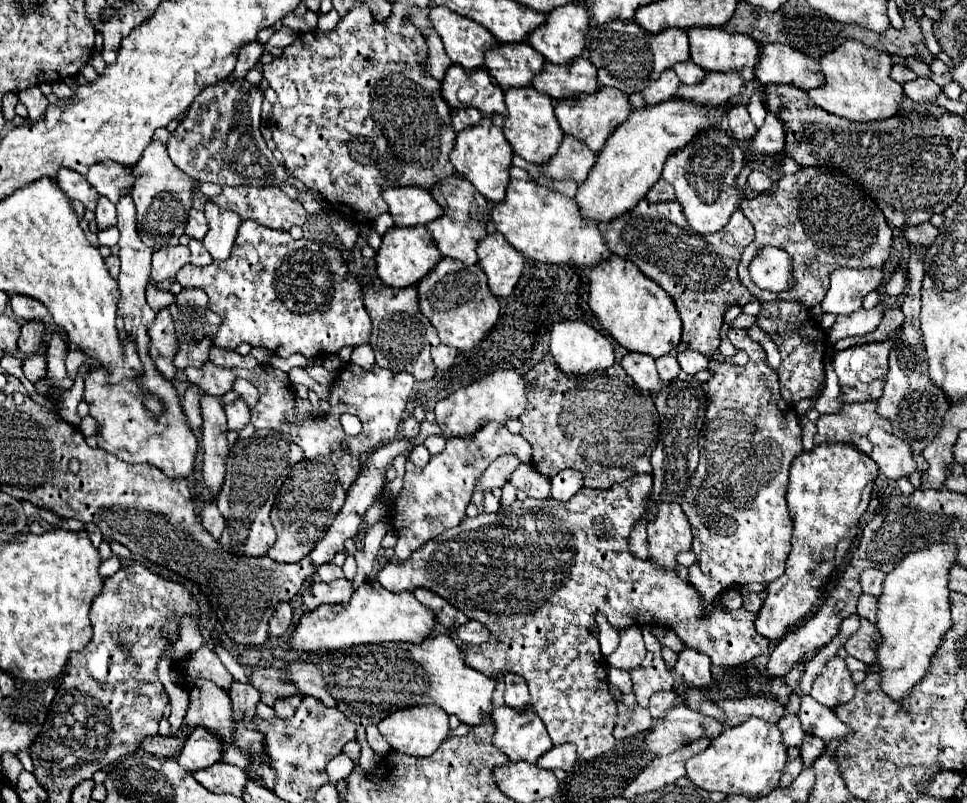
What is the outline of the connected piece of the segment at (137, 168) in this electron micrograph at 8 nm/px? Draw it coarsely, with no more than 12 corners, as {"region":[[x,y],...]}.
{"region":[[154,140],[132,166],[146,246],[180,238],[198,182]]}

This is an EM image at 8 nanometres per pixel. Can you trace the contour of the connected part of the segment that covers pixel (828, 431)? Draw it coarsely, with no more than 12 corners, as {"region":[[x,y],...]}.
{"region":[[876,402],[844,404],[816,422],[818,444],[852,444],[870,454],[874,426],[892,432]]}

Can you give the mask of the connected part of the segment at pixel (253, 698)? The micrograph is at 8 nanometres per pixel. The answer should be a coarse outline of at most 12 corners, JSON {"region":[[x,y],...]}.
{"region":[[234,682],[228,690],[232,720],[256,716],[260,692],[252,684]]}

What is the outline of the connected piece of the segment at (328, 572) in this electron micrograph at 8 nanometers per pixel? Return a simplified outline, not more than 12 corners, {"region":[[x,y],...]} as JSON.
{"region":[[332,562],[318,568],[322,582],[344,578],[342,568]]}

